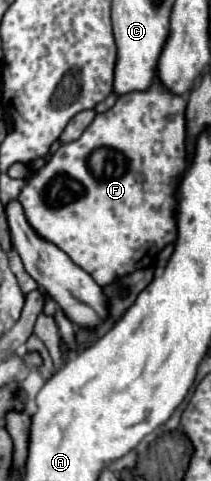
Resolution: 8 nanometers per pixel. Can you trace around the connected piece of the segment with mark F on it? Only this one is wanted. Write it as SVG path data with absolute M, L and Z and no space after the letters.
M155 74L153 84L145 90L145 92L131 92L131 94L123 94L119 96L119 100L115 102L115 106L111 110L107 110L105 114L97 114L95 120L89 124L89 128L81 134L79 140L73 140L69 144L63 144L49 160L49 164L45 164L35 176L29 178L29 182L21 188L19 194L19 202L25 208L25 216L29 220L29 224L35 228L35 232L39 236L43 236L45 240L53 242L55 246L59 246L77 266L81 266L85 272L91 274L91 278L99 284L111 284L117 276L125 276L137 268L145 268L145 266L153 266L157 254L171 244L177 238L177 228L175 228L175 188L177 182L181 178L181 174L187 168L187 120L185 120L185 110L187 110L187 100L183 96L177 96L173 92L169 92L159 76Z

